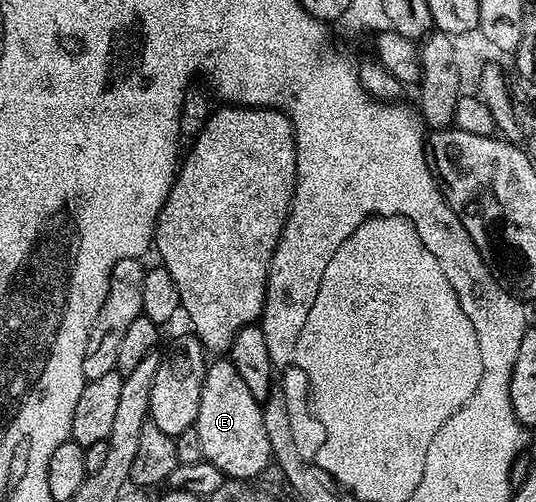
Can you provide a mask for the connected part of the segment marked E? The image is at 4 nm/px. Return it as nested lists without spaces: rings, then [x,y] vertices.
[[[231,360],[208,362],[194,429],[202,444],[204,461],[214,464],[214,468],[224,473],[225,479],[256,480],[267,468],[268,462],[270,466],[273,461],[261,399],[256,398],[250,388],[246,388],[242,376],[238,376],[238,368],[234,368]]]

